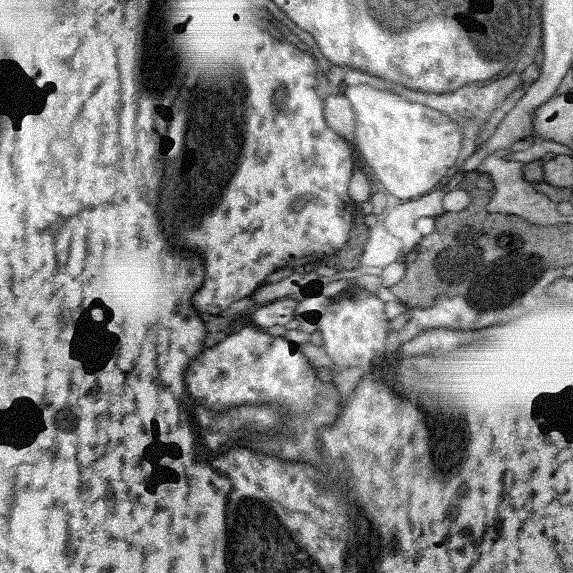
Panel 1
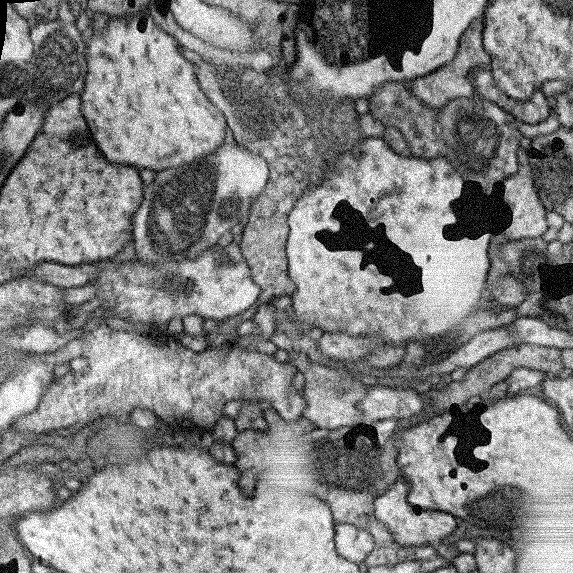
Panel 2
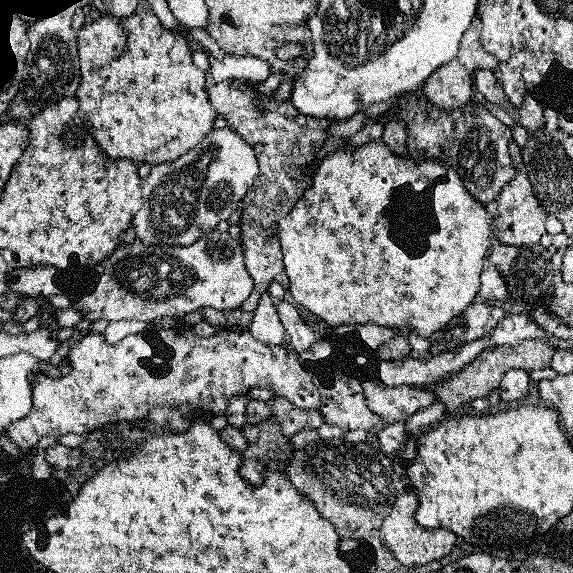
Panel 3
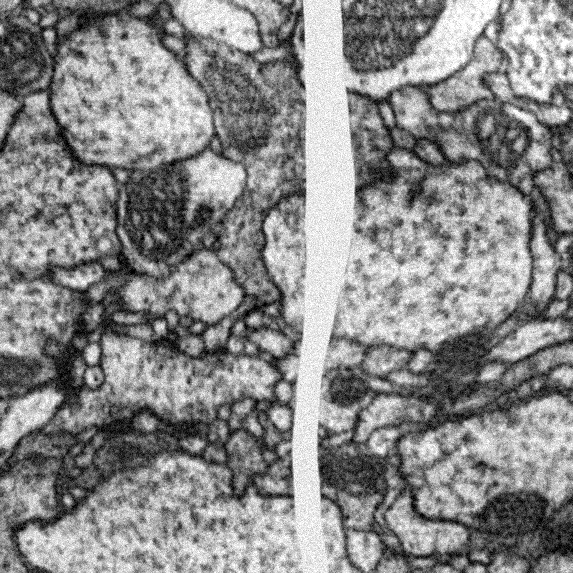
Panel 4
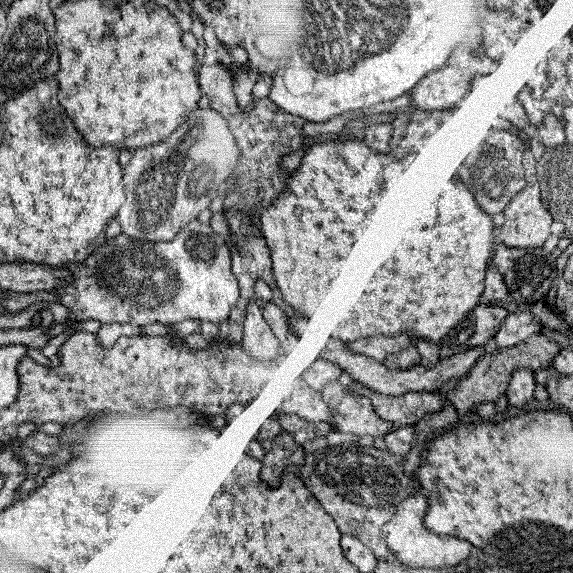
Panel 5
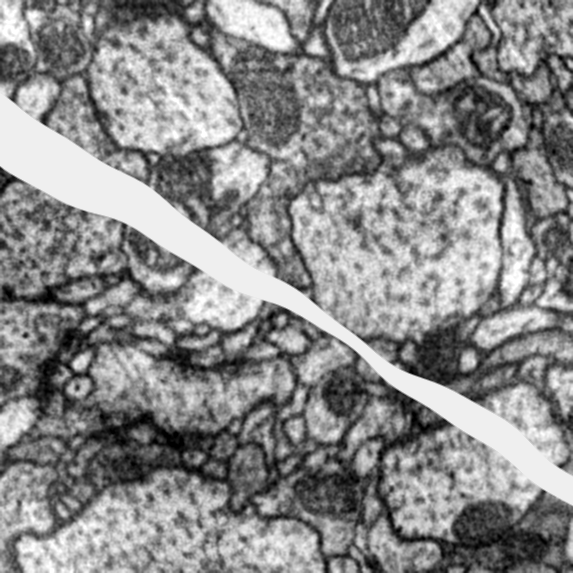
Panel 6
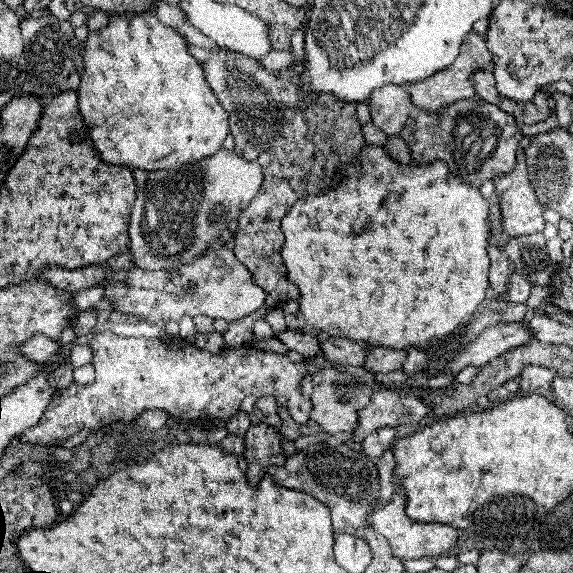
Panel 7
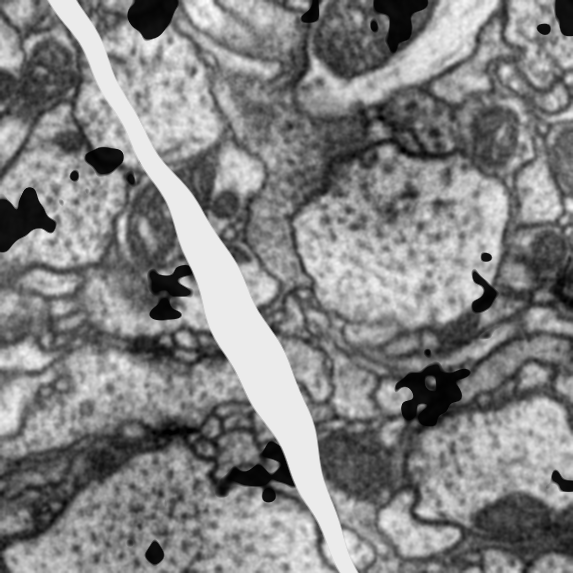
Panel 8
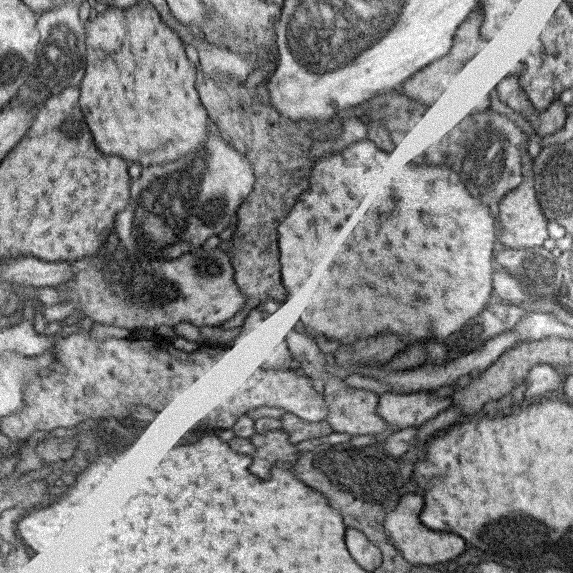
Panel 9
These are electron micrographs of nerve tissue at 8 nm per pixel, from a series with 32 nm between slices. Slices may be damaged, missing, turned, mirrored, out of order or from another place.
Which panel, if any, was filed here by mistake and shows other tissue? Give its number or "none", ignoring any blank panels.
1

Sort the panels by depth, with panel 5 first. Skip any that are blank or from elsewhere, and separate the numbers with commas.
5, 3, 9, 8, 2, 7, 4, 6

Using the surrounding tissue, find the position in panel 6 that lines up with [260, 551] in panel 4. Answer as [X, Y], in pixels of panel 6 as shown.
[256, 569]

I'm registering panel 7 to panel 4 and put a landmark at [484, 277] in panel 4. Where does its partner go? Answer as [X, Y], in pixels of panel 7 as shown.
[447, 279]

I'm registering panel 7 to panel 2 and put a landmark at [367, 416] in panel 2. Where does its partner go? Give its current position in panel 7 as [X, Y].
[368, 422]

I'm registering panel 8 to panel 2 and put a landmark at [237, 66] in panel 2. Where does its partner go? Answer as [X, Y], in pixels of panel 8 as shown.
[248, 71]

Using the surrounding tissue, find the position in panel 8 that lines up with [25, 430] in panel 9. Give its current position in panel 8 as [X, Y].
[18, 452]

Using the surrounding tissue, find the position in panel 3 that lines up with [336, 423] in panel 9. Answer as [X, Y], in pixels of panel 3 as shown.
[325, 413]

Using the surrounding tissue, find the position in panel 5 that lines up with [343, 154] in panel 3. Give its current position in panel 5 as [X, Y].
[325, 151]

